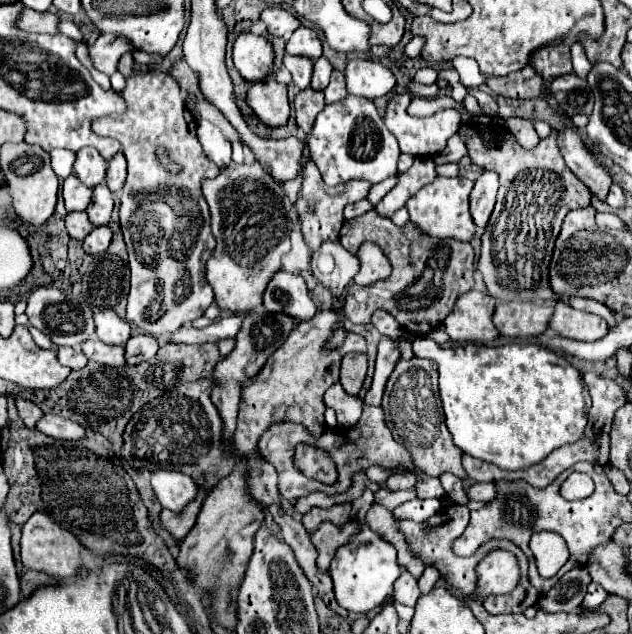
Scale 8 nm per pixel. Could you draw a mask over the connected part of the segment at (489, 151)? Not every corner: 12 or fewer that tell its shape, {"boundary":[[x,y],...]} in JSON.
{"boundary":[[557,128],[527,150],[509,130],[469,158],[499,174],[479,272],[497,300],[561,298],[549,260],[591,190]]}

